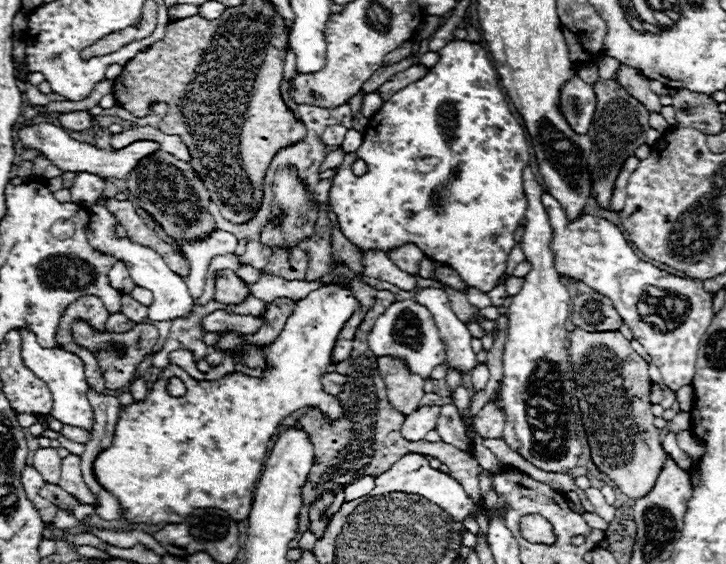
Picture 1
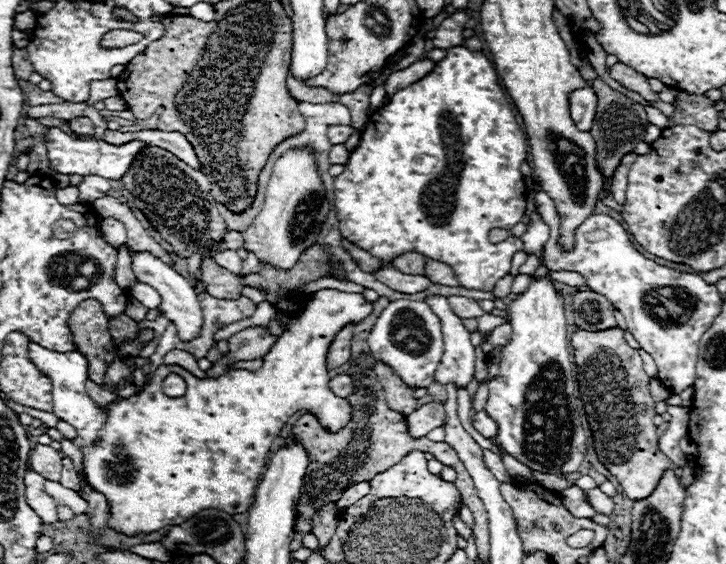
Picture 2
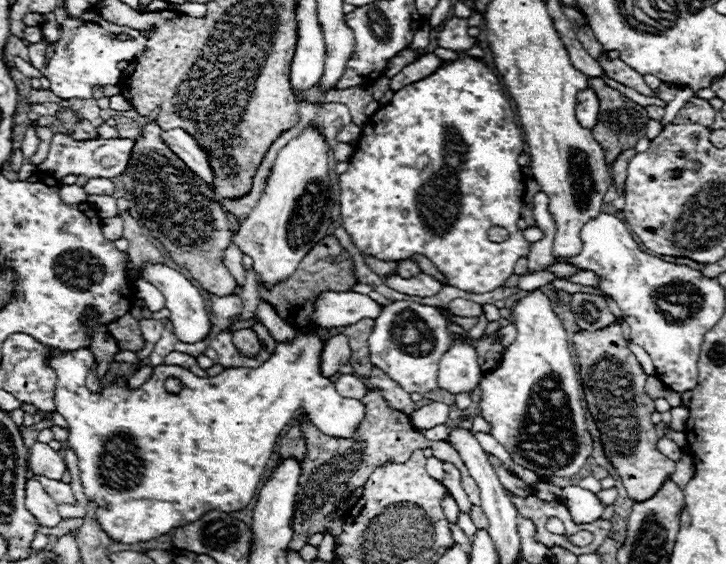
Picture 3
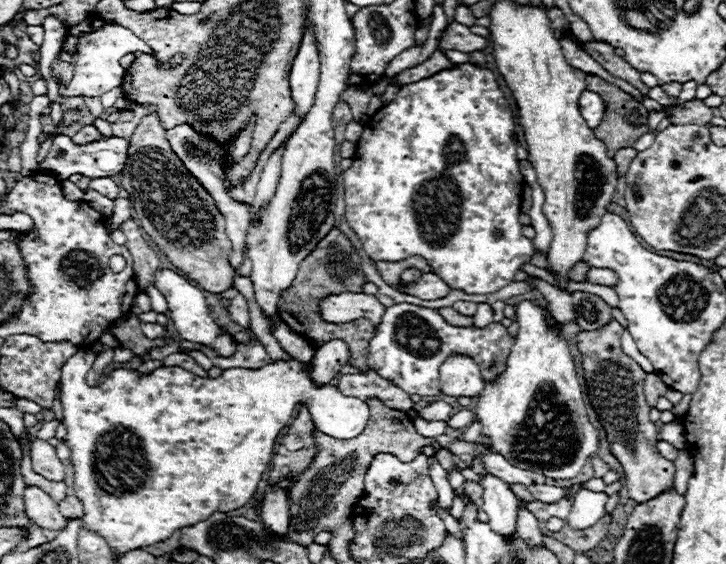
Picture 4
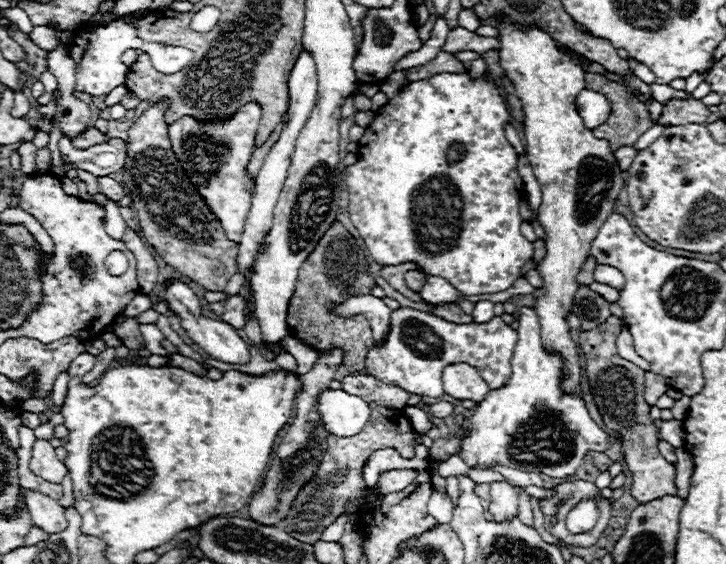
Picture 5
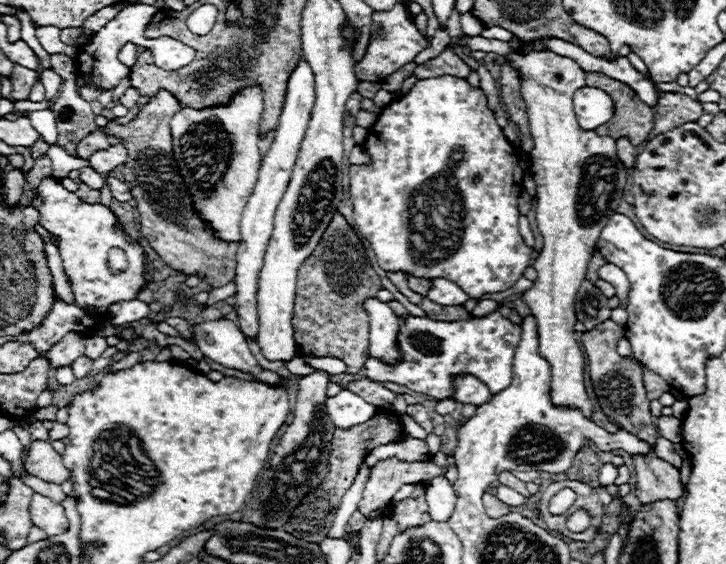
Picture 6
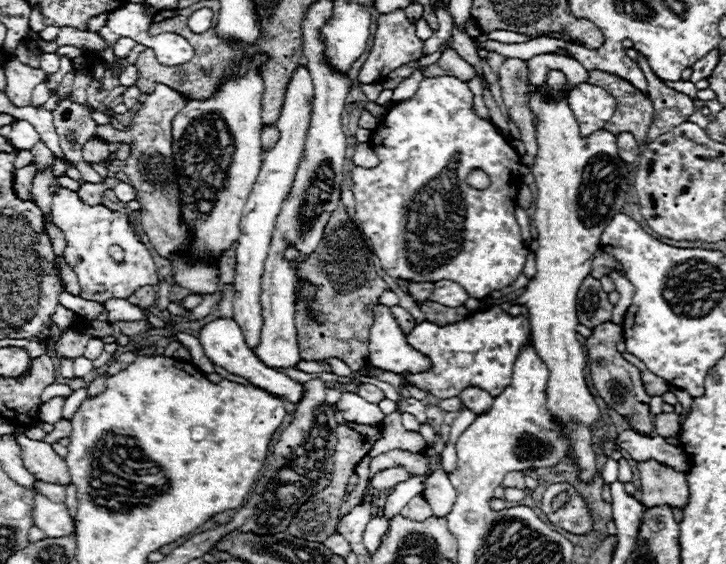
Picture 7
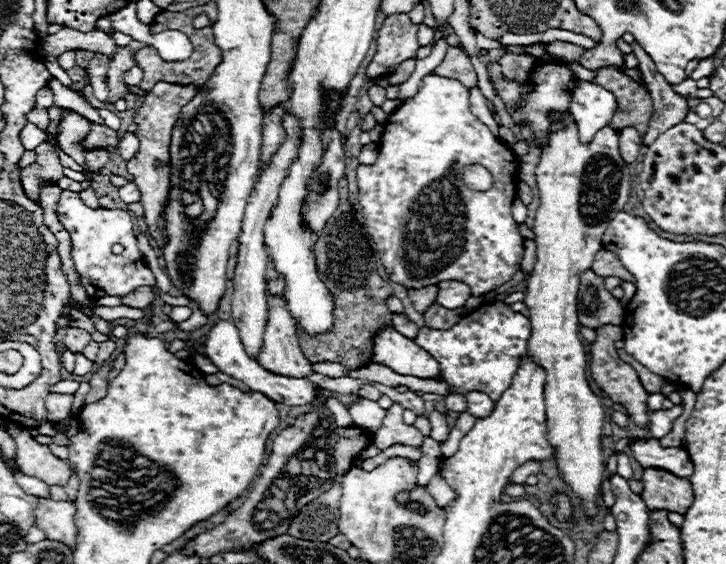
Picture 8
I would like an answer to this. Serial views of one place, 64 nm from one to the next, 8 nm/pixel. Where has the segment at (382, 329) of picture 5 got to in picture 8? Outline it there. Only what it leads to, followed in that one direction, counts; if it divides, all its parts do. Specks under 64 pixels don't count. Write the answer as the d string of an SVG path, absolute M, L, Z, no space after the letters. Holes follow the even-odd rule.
M394 326L380 330L373 338L371 361L392 368L398 374L416 378L438 378L438 362Z

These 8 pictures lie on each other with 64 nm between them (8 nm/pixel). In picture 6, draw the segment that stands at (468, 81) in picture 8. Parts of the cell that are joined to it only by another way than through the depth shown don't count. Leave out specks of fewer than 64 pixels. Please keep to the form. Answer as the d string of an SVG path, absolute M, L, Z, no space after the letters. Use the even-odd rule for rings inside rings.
M450 48L444 50L438 58L426 62L426 64L420 64L416 66L414 70L414 76L418 80L424 80L424 78L430 78L430 76L442 76L442 74L452 74L452 76L462 76L466 78L470 74L470 66L458 58Z

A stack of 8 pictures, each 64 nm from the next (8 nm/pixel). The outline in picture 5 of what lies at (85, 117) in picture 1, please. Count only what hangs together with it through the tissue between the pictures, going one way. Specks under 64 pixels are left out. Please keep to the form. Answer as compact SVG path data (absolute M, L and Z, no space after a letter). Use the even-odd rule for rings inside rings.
M88 128L86 132L82 132L80 136L74 138L74 146L76 148L88 148L88 146L94 146L96 142L106 142L106 134L102 134L100 130L96 128Z

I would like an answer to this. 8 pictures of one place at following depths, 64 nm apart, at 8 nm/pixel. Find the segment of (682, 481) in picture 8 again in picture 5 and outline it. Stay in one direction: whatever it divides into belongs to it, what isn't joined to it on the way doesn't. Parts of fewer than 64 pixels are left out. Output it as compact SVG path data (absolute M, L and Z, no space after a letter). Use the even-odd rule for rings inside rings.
M610 316L608 322L604 322L602 326L588 332L580 332L578 346L586 362L584 370L588 376L588 384L592 388L594 404L598 406L598 412L606 428L616 432L616 436L622 440L620 452L632 474L630 494L640 504L644 504L666 494L676 494L676 484L674 484L676 468L672 462L664 460L656 448L658 428L654 426L650 418L650 406L644 400L644 370L618 356L616 338L620 330L622 330L620 320L616 316Z

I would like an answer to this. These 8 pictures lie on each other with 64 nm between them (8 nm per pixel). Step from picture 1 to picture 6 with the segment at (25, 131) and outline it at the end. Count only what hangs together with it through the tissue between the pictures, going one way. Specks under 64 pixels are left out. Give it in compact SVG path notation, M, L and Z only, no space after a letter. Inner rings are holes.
M118 142L104 150L96 150L86 160L88 160L88 166L92 170L96 170L98 174L110 174L116 166L122 166L126 162L126 156L128 156L128 152L126 152L124 144Z

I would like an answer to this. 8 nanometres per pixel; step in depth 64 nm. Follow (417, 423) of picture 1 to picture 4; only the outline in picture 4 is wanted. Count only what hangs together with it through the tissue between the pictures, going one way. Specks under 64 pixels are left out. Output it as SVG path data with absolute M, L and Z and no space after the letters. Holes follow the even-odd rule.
M432 402L426 408L422 408L418 414L424 420L442 420L442 422L446 422L450 418L450 412L452 412L450 404L446 404L446 402Z

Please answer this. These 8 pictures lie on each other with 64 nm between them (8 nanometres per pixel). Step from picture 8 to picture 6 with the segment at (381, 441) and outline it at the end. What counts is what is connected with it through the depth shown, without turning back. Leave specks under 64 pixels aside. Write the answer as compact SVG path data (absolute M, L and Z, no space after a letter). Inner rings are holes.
M404 438L404 442L390 442L388 446L378 446L376 450L372 450L372 454L368 454L366 458L366 466L368 470L372 470L372 466L380 460L386 458L398 458L398 460L406 460L406 462L424 462L430 460L430 452L426 442L416 440L416 438Z

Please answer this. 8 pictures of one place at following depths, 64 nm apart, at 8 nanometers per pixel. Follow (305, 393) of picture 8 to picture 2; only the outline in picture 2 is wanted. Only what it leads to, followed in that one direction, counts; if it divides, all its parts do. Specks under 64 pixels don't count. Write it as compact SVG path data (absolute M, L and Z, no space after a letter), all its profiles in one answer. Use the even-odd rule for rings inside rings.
M130 252L130 258L132 258L132 272L136 280L152 286L162 298L160 306L146 314L146 320L156 320L162 314L164 318L176 324L182 340L192 340L202 328L202 310L200 310L200 302L198 302L198 296L194 294L190 280L186 280L182 274L178 274L174 268L170 268L168 264L164 264L160 258L156 258L150 252Z

